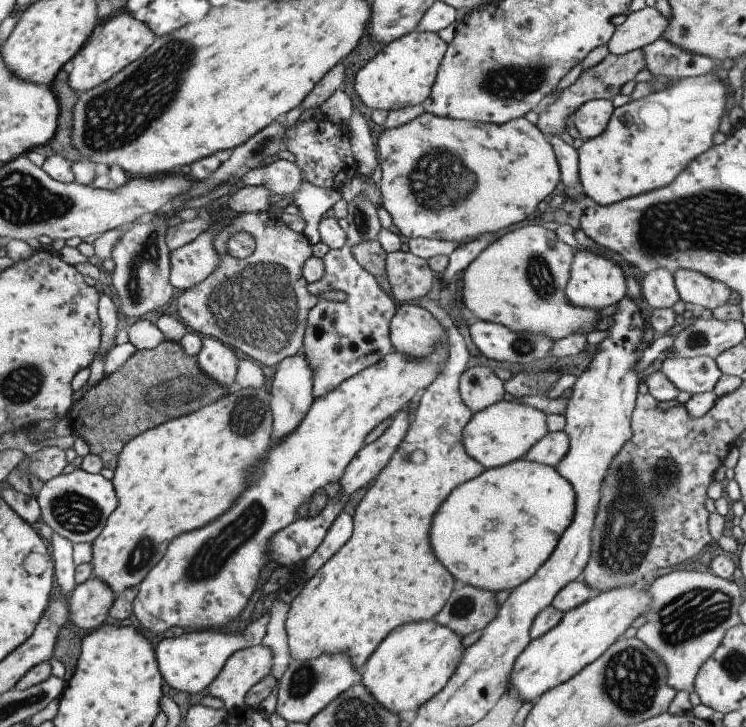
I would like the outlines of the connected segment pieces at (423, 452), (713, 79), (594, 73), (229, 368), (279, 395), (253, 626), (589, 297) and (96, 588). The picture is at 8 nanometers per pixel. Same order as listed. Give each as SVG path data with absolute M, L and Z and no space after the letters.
M426 295L417 300L417 306L428 310L445 330L449 342L449 356L444 360L445 364L439 376L416 396L417 408L401 444L391 454L389 462L375 476L375 482L369 486L355 507L351 518L353 534L311 578L306 580L291 600L284 629L292 659L305 661L313 660L321 654L347 654L353 668L360 670L379 646L379 642L391 630L409 622L432 620L458 585L448 570L443 570L443 566L435 562L435 556L431 554L427 542L427 530L435 511L451 490L462 482L479 476L485 470L479 462L467 456L461 438L463 427L469 422L472 412L461 400L458 382L470 358L463 337L457 330L457 321L453 317L449 317L449 314Z
M714 71L695 78L675 78L663 90L616 107L605 130L589 140L583 141L578 154L578 177L581 192L594 204L607 206L631 196L667 186L699 154L709 150L712 136L717 132L719 120L725 112L727 90Z
M635 49L622 55L608 53L595 66L580 72L573 84L563 90L554 90L553 102L538 115L536 127L544 137L561 134L565 130L565 120L569 114L573 114L583 102L593 99L612 99L619 93L619 88L627 81L633 80L635 74L642 68L645 68L645 56L642 49Z
M210 336L201 337L201 346L196 354L197 366L207 378L221 384L225 390L235 387L234 378L237 368L237 356L231 347Z
M301 351L280 360L272 378L270 386L271 444L277 444L281 438L289 436L299 426L314 398L311 394L311 368Z
M269 614L247 624L243 630L227 633L221 629L184 631L180 636L165 636L155 646L154 656L157 668L166 687L188 694L197 694L211 684L219 674L227 658L245 647L259 645L265 635Z
M574 249L569 269L569 280L565 286L565 298L575 308L587 308L600 311L607 306L617 304L625 296L625 277L621 268L614 262L589 250Z
M89 576L68 595L69 622L86 633L95 630L104 624L114 596L107 584Z

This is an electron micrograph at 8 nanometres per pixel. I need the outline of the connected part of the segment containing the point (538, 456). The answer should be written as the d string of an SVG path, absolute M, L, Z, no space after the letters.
M561 431L548 432L525 453L524 458L531 462L539 462L554 467L568 449L567 434Z

